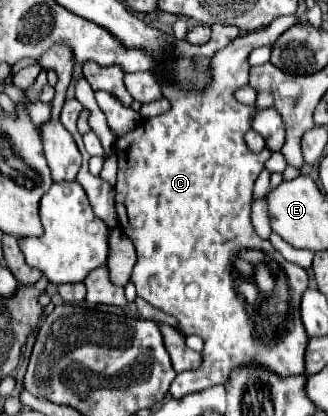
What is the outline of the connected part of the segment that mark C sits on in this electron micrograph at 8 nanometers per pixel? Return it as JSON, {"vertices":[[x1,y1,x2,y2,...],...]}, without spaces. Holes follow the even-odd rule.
{"vertices":[[283,16,271,22,267,30,247,32,239,38,235,38,229,46,219,50,215,54,211,64,211,86,207,86,205,92,193,92,193,90,181,90,175,84,161,84,163,96,171,102,171,110,147,118,141,122,131,134,125,134,117,138,115,150,117,150,119,182,115,184,115,206,125,208,125,212,117,212,123,232,129,236,129,240,135,244,137,250,137,262,131,274,131,282,137,286,137,294,151,302,155,308,161,308,167,314,173,314,179,320,179,328,185,334,197,334,203,338,203,364,197,370,189,370,177,374,175,382,171,384,171,396,175,400,181,400,187,394,203,392,215,384,225,384,229,380,229,374,247,364,255,362,257,366,279,374,281,378,287,376,301,376,305,374,305,348,309,342,307,332,303,330,303,322,299,316,299,302,303,292,309,286,309,276,303,268,287,262,269,240,263,240,257,236,251,224,251,202,253,202,253,184,263,170,267,158,271,156,269,150,263,150,259,154,251,152,243,140,245,132,251,128,251,118,257,112,255,106,239,104,233,98,235,90,245,86,249,82,249,54,263,46,273,44,289,26,295,24,295,16],[245,248,257,248,265,254,271,254,285,272,291,288,291,314,293,324,287,328,279,344,265,344,261,338,253,336,255,324,247,316,245,302,237,296,233,290,233,278,231,278,231,260,239,254,239,250]]}

